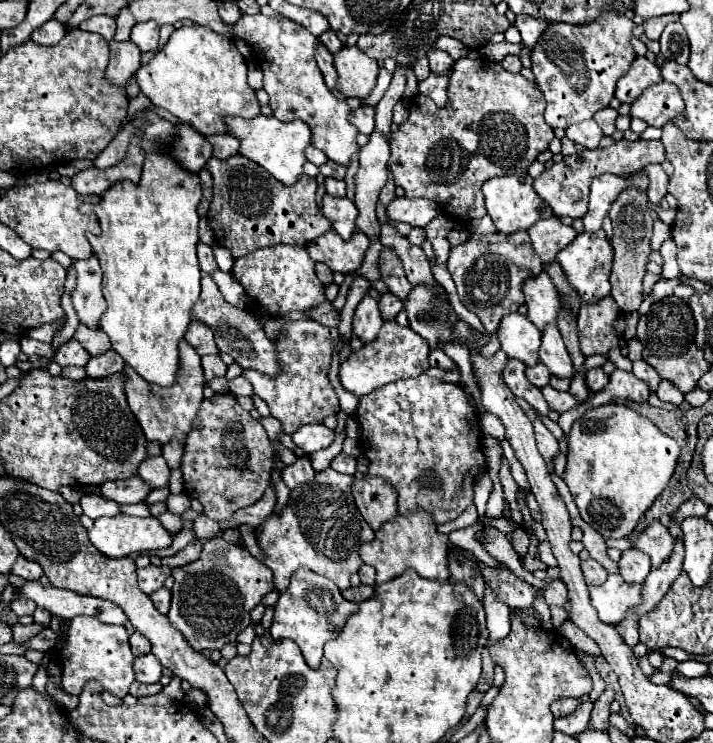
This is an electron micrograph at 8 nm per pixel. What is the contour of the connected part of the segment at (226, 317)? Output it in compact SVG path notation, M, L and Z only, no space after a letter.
M209 275L201 277L201 295L193 307L193 319L213 327L215 343L217 343L219 351L229 353L235 359L235 363L241 365L243 369L255 369L269 377L277 377L281 373L281 363L277 359L277 347L273 345L273 341L267 339L259 319L255 315L251 315L249 311L237 309L231 303L227 303L223 299L217 283Z

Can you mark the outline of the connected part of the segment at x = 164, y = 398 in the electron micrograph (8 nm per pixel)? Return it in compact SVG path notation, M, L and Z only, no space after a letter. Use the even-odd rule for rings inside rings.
M181 341L179 351L181 351L181 367L179 367L179 373L177 373L177 379L175 379L173 387L157 387L153 383L147 383L129 365L125 365L125 375L127 375L125 393L127 393L129 407L135 413L145 437L153 439L153 441L159 441L161 445L169 443L171 439L177 439L185 445L187 435L193 429L193 421L197 417L199 405L203 401L205 375L203 375L203 369L201 369L199 355L187 341Z

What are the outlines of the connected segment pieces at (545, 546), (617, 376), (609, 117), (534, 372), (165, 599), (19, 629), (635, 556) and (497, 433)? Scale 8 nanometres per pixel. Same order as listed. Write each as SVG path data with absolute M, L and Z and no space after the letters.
M548 541L539 542L538 546L539 558L548 567L557 567L557 561L553 555L551 545Z
M615 369L611 373L609 387L605 387L605 391L599 391L595 395L595 399L599 399L597 403L601 405L601 403L609 403L613 397L627 397L627 399L633 399L637 403L647 401L647 397L649 397L649 385L645 381L637 379L633 373Z
M607 107L607 109L601 109L601 111L597 111L595 113L595 121L599 123L599 127L603 129L603 135L613 135L613 131L615 131L615 119L617 119L617 111L615 109L611 109L611 107Z
M537 363L535 367L527 367L525 373L527 373L529 381L531 381L535 387L539 387L539 389L545 387L545 385L549 385L551 373L549 373L549 369L547 369L543 363Z
M161 587L155 593L151 593L151 601L155 603L155 607L161 613L167 613L169 611L169 601L171 601L171 591L167 587Z
M33 623L33 625L13 625L11 627L11 631L13 631L13 643L17 643L17 645L23 645L23 643L27 643L33 635L37 635L39 631L43 629L43 625L37 625L37 623Z
M627 549L621 555L619 561L619 575L627 581L627 583L643 583L645 577L651 571L651 563L649 557L641 555L641 551L637 549Z
M483 413L481 415L481 431L485 435L493 435L497 439L503 439L505 437L505 425L493 413Z

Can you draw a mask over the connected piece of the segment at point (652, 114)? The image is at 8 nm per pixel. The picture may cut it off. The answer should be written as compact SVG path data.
M669 81L647 87L641 97L637 97L637 101L631 105L631 117L641 117L651 127L663 127L679 117L683 111L683 97L679 89Z

